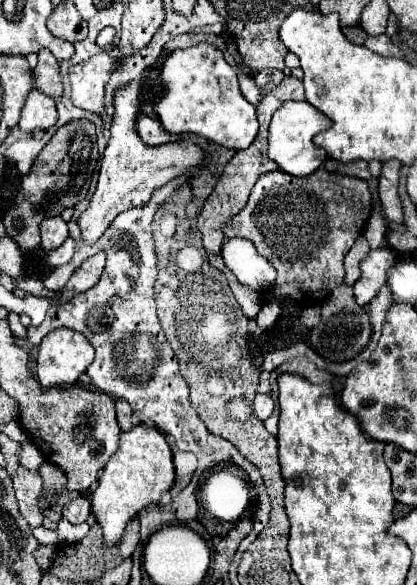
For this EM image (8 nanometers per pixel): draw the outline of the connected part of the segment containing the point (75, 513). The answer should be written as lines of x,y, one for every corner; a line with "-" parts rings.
83,495
75,497
73,501
69,501
69,503
63,507
63,517
65,517
67,521
71,521
73,525
87,521
89,513
91,513
91,505
89,505
89,499
83,497

